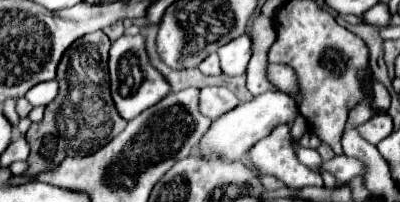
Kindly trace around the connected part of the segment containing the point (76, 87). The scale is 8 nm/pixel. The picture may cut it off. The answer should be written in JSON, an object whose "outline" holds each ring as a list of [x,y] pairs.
{"outline":[[[97,30],[89,36],[83,36],[65,50],[55,76],[59,94],[45,106],[43,120],[31,124],[27,130],[31,154],[27,158],[27,170],[23,176],[37,178],[41,172],[51,172],[57,168],[57,164],[61,164],[61,160],[69,156],[91,156],[109,144],[113,136],[123,132],[127,120],[119,116],[109,92],[109,48],[111,40],[105,32]]]}

